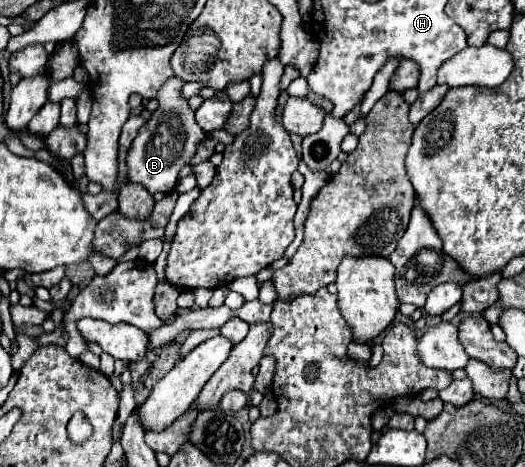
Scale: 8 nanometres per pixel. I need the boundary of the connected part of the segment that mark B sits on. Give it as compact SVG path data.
M172 76L160 88L156 100L158 108L152 112L150 120L138 130L130 150L128 150L128 180L142 184L150 194L156 192L172 192L178 182L178 172L182 166L190 164L192 156L196 154L200 142L206 138L206 132L196 124L194 110L190 108L188 100L182 96L184 80Z

